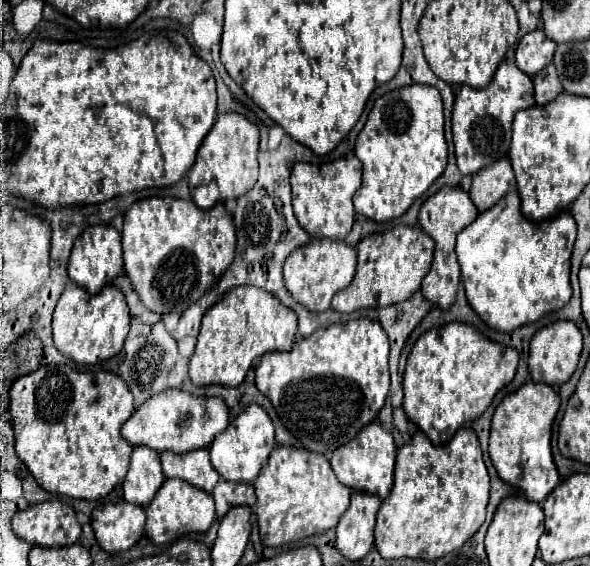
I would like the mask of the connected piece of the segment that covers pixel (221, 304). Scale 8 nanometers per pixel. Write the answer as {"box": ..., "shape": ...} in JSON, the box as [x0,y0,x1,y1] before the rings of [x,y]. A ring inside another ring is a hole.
{"box":[189,286,295,388],"shape":[[[257,286],[233,288],[203,316],[197,348],[189,364],[189,376],[193,384],[199,386],[221,384],[235,388],[243,382],[247,370],[257,356],[273,350],[289,350],[295,342],[295,334],[295,312],[275,300],[275,296]]]}

